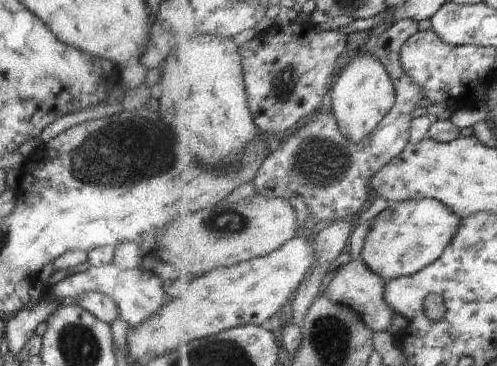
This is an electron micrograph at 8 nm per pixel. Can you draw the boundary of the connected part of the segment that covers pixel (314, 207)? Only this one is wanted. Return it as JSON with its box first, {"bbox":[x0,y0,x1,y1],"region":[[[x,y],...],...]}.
{"bbox":[253,20,425,222],"region":[[[400,20],[383,31],[380,36],[369,38],[361,49],[380,58],[388,73],[392,75],[396,87],[395,104],[372,135],[361,142],[353,142],[349,138],[344,138],[335,114],[325,110],[317,113],[306,120],[301,128],[297,127],[294,133],[265,159],[253,180],[255,195],[285,200],[293,196],[303,196],[309,214],[315,216],[317,222],[354,216],[353,214],[357,214],[365,206],[365,202],[369,200],[369,180],[388,165],[392,158],[405,150],[409,144],[411,120],[414,118],[411,109],[417,107],[417,102],[425,97],[408,72],[404,71],[400,53],[406,37],[414,35],[417,30],[417,21]]]}

